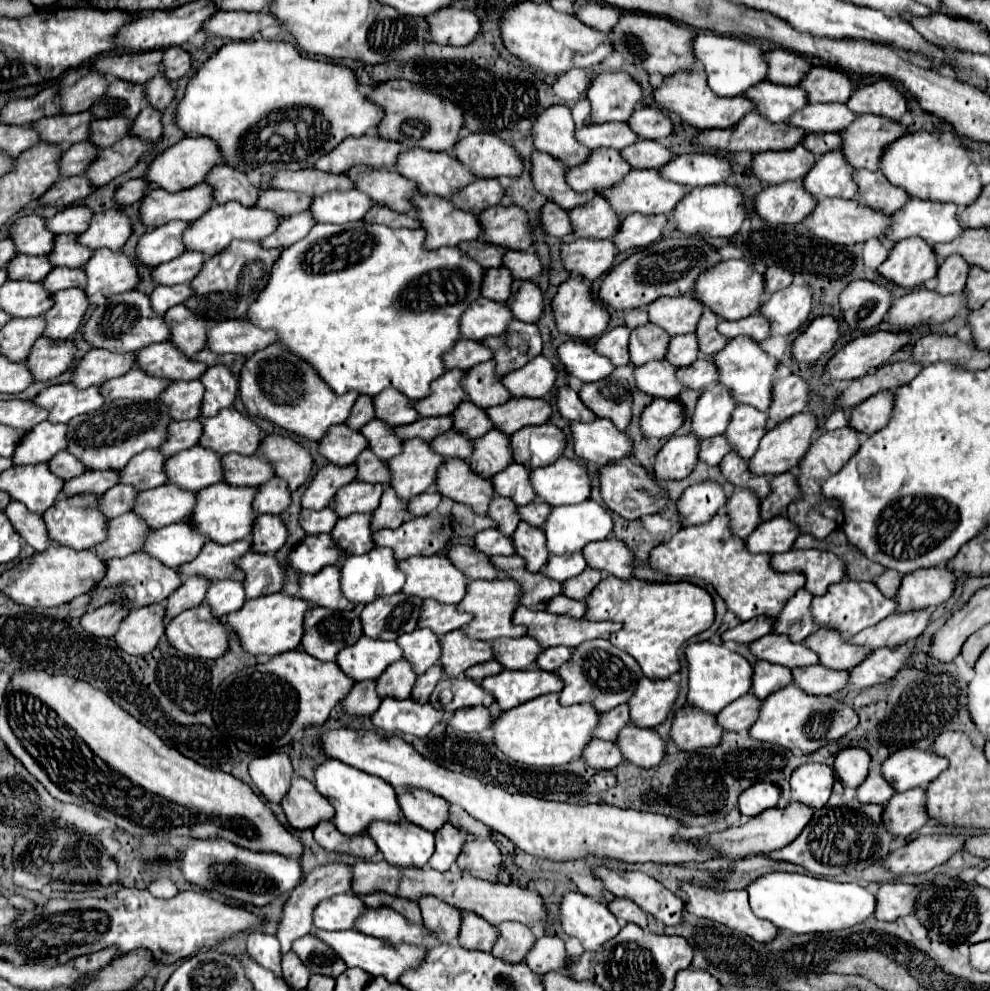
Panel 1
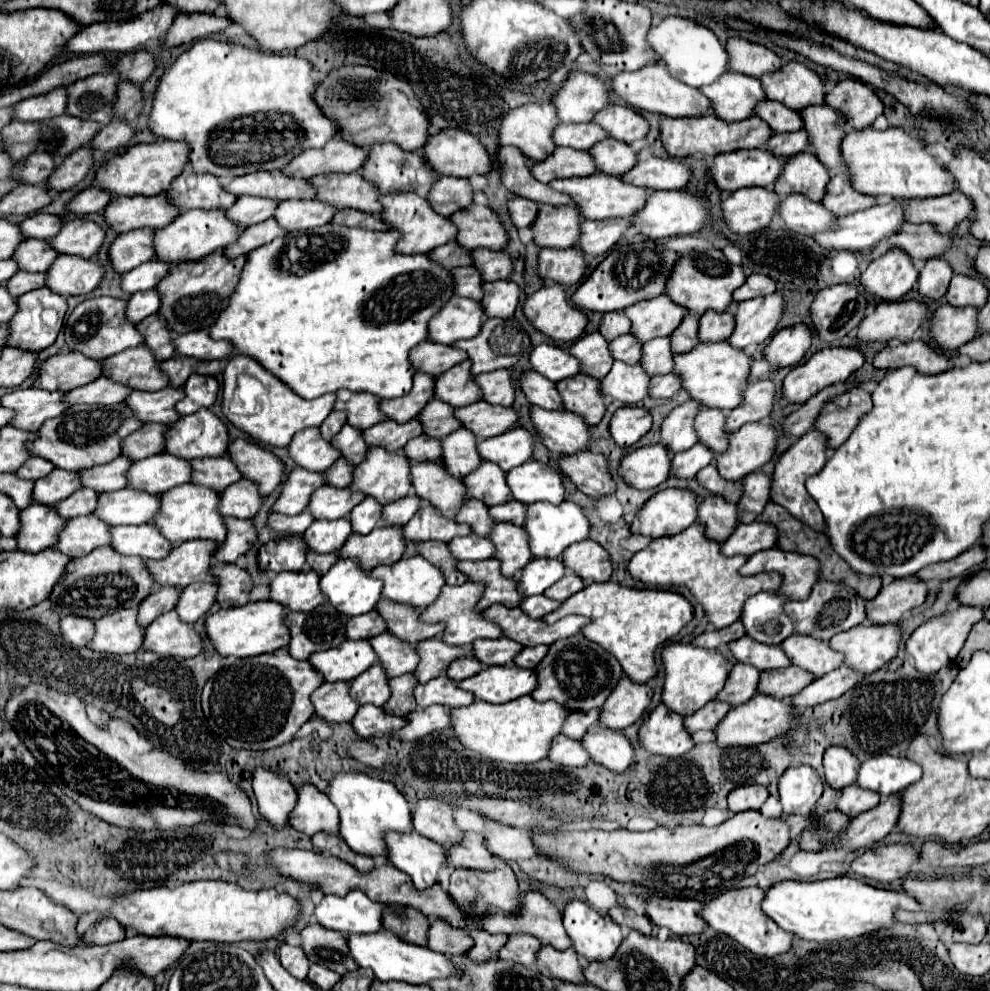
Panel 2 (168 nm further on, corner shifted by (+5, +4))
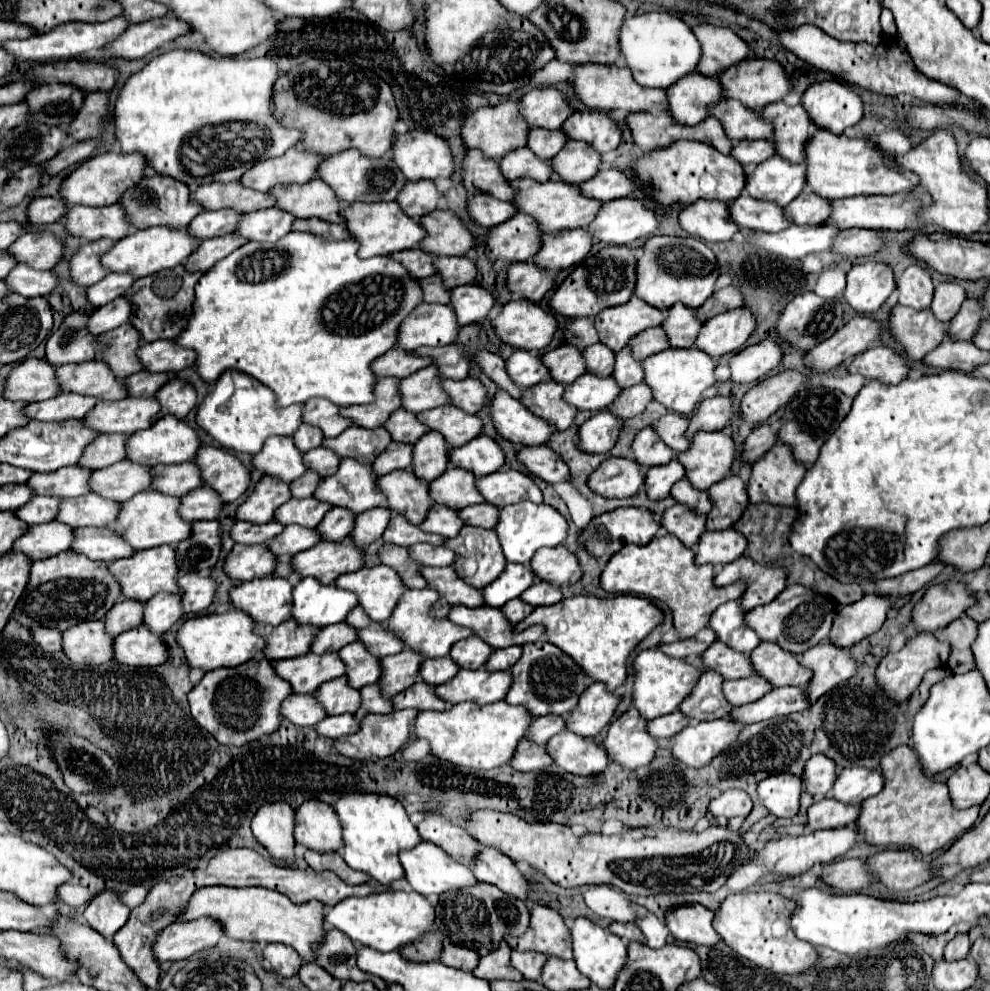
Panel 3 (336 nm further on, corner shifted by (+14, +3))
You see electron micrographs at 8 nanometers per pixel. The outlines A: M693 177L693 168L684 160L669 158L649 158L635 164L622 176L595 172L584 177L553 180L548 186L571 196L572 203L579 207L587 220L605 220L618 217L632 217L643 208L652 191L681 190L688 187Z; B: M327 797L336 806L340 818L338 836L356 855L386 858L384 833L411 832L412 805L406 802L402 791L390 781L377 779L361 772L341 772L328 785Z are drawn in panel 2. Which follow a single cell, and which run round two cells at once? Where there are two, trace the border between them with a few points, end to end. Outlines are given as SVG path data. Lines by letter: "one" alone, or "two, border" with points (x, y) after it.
A: two, border (622, 176), (628, 182), (636, 186), (646, 187), (651, 191)
B: one

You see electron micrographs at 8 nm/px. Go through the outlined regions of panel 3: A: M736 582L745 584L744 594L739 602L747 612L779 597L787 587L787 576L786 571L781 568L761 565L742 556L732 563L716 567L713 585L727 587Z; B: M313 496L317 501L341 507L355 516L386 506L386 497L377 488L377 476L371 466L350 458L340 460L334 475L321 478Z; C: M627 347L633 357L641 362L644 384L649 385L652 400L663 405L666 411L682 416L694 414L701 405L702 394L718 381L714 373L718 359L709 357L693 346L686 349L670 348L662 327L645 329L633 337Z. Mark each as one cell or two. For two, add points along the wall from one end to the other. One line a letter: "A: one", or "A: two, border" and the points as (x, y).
A: one
B: one
C: two, border (669, 348), (649, 354), (641, 362)

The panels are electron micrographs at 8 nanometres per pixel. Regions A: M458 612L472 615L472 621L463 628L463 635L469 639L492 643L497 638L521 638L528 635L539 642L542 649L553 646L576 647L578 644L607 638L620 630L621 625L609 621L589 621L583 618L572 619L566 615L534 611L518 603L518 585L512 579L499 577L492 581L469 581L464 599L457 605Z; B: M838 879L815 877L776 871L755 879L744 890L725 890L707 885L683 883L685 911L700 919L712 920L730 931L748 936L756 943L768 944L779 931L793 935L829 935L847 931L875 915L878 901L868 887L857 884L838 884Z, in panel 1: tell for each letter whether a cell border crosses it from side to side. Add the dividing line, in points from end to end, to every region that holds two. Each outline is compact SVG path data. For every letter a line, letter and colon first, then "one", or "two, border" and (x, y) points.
A: two, border (519, 606), (511, 614), (511, 620), (515, 624), (523, 626), (527, 634)
B: two, border (747, 889), (749, 908), (758, 917), (768, 919), (779, 930)

